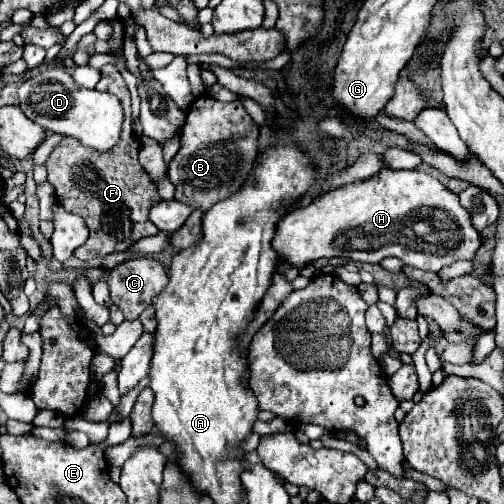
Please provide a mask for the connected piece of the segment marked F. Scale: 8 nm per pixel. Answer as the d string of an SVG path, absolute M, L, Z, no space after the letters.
M114 64L102 66L100 74L102 78L96 84L96 90L104 90L118 96L126 114L120 144L112 148L112 152L96 152L92 148L84 148L82 144L78 144L78 140L62 138L46 160L48 182L54 186L60 206L66 212L82 216L88 224L90 238L74 252L74 256L80 260L92 260L96 256L102 258L114 252L126 252L140 238L158 234L158 228L152 226L148 220L148 208L160 202L160 196L156 192L156 184L146 176L146 172L138 164L140 140L130 126L130 92Z

